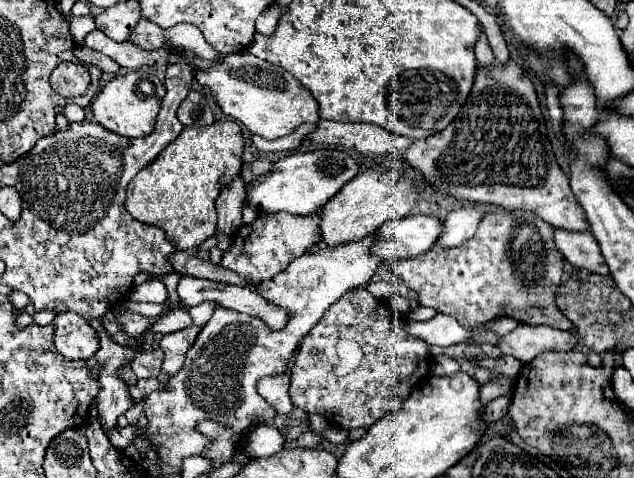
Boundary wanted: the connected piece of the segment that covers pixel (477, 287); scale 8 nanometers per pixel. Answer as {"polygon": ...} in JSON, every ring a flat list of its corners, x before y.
{"polygon":[[496,211,484,215,478,225,476,235,462,243,460,247,442,251,434,249,424,255,406,259,406,261,390,261,392,273,402,277,408,289,418,293,420,305,432,307,438,313,446,313,462,325,478,325,484,321,492,321,496,317,514,317,522,323,530,325,550,325,566,331,566,317,556,305,556,291,562,279,564,257,558,253,552,241,552,225,542,221,530,211]]}

